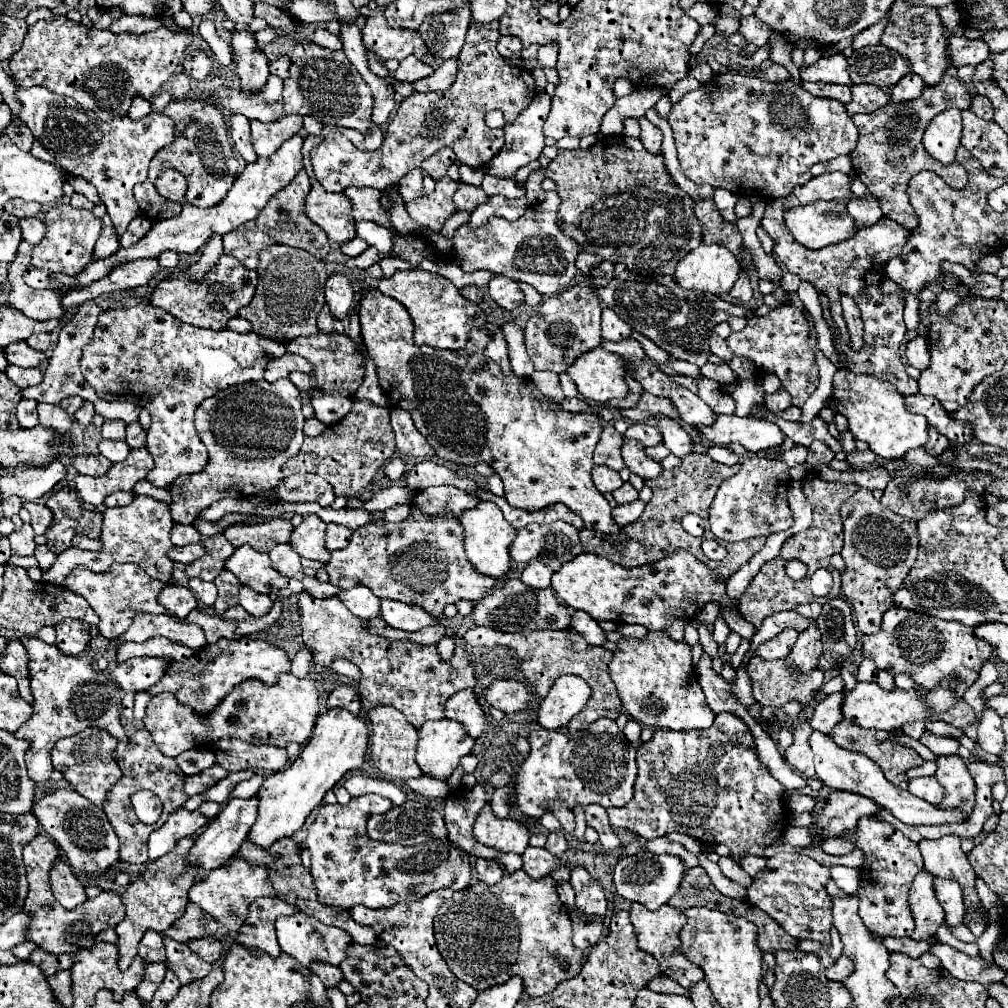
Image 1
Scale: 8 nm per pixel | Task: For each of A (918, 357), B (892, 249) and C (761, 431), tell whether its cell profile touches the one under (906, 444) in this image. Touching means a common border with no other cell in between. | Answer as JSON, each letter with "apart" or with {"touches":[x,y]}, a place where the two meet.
{"A":"apart","B":{"touches":[878,379]},"C":"apart"}

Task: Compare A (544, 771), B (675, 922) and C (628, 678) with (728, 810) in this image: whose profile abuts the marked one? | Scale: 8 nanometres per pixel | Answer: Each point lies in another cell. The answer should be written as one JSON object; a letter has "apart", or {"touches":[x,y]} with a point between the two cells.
{"A":{"touches":[633,783]},"B":"apart","C":{"touches":[688,729]}}

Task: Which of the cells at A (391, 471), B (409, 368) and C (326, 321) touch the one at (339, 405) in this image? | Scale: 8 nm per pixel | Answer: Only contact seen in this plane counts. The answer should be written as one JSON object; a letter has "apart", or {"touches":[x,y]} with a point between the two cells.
{"A":"apart","B":"apart","C":"apart"}

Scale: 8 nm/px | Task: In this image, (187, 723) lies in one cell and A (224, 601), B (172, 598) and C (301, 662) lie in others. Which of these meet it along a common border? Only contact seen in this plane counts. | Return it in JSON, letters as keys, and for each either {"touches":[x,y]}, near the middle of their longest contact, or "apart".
{"A":"apart","B":"apart","C":{"touches":[297,675]}}

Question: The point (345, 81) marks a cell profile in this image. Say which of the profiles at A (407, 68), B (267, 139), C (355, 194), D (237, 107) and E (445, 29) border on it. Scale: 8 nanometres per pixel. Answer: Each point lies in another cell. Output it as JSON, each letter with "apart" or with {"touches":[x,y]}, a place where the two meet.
{"A":"apart","B":{"touches":[294,114]},"C":"apart","D":{"touches":[282,98]},"E":"apart"}

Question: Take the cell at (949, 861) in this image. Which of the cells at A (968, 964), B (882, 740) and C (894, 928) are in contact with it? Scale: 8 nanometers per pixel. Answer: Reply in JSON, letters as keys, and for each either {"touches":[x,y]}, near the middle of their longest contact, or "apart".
{"A":"apart","B":"apart","C":{"touches":[921,855]}}

